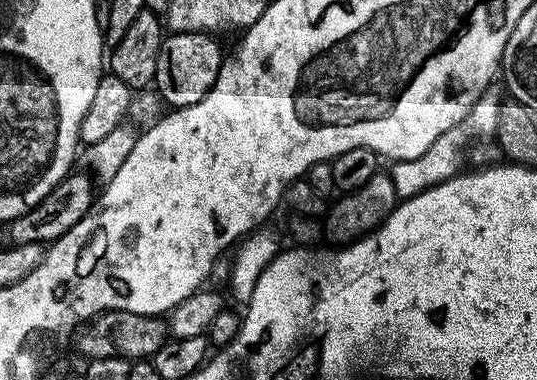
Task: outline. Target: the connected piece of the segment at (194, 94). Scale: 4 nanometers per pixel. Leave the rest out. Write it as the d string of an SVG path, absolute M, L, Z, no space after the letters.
M175 31L163 38L160 57L156 57L156 77L153 82L158 94L162 96L163 104L174 109L196 105L196 101L204 98L212 85L216 85L224 50L214 39L217 38L205 31Z

